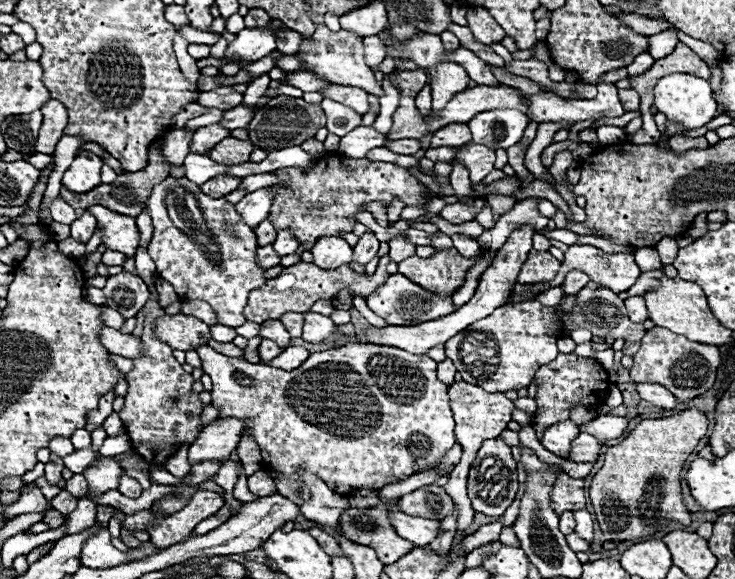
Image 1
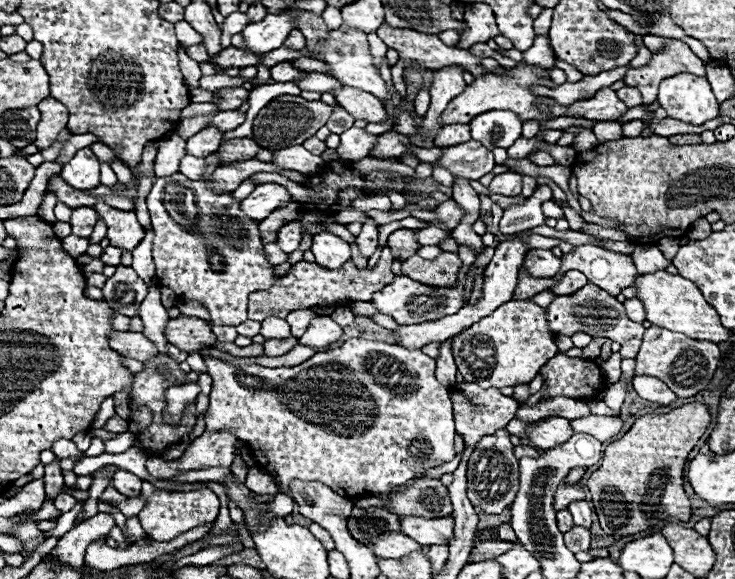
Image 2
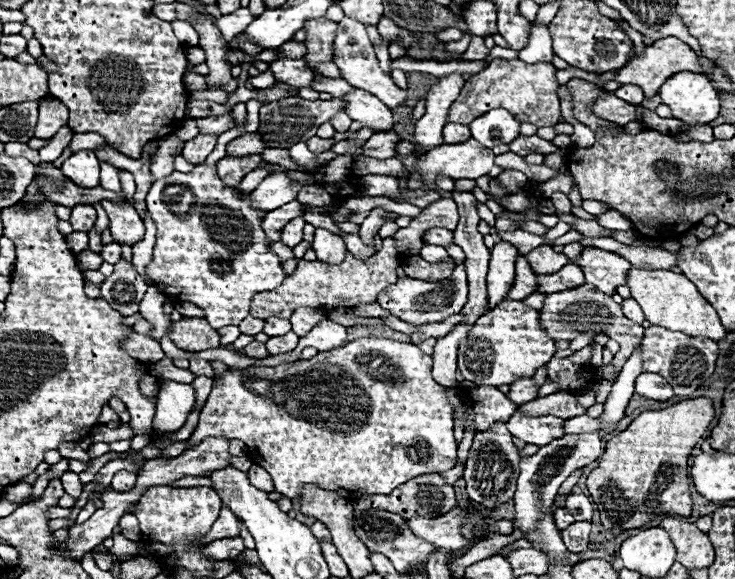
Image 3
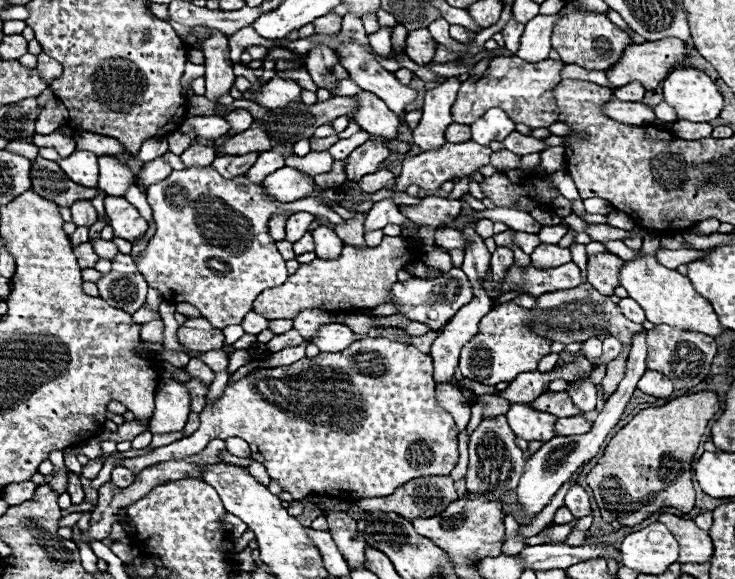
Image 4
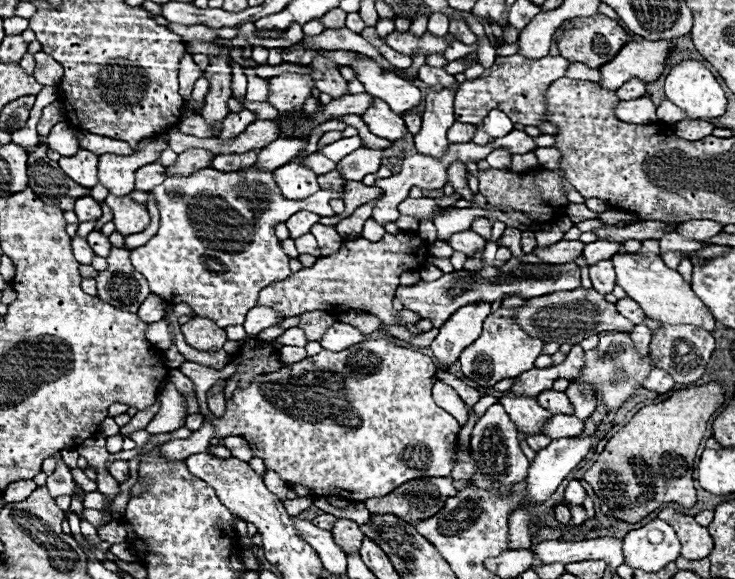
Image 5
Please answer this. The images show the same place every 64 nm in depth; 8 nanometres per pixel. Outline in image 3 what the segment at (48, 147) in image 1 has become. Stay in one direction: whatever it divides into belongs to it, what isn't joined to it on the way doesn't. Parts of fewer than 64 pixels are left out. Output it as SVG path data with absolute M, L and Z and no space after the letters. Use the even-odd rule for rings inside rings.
M54 98L40 100L40 118L34 129L34 136L40 139L51 139L62 126L68 122L68 108Z

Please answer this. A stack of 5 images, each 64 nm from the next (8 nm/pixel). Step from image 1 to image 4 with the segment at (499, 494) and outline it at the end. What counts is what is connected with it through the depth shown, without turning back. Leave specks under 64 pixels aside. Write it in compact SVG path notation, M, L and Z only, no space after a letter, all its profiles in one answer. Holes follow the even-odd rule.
M506 416L484 418L480 426L470 436L470 464L466 472L466 486L472 492L488 494L500 492L506 494L518 486L520 476L524 474L524 452L516 446L516 434L512 434Z

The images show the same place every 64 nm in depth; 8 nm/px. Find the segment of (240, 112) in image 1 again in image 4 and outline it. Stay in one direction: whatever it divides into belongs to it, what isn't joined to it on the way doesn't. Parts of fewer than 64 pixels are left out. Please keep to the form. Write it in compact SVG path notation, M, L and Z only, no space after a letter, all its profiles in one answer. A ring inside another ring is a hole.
M188 116L186 124L192 126L198 138L216 140L228 132L228 122L222 116Z

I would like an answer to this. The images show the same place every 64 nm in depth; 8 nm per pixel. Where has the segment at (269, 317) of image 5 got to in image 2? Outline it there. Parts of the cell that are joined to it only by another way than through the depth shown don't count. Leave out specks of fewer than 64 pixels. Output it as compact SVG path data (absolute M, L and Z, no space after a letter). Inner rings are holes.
M246 320L244 324L236 326L236 330L238 330L238 334L252 338L252 336L260 334L260 322L256 322L256 320Z

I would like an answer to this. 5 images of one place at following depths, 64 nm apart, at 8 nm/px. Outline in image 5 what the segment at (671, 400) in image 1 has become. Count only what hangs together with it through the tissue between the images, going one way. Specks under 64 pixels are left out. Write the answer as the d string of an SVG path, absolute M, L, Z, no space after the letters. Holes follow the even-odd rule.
M654 368L654 370L648 374L648 378L644 380L644 388L654 390L654 392L658 392L658 394L664 394L664 392L672 390L672 386L674 386L672 376L670 376L666 370L662 370L662 368Z

